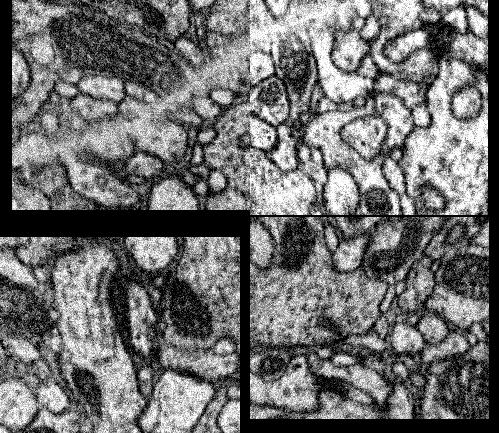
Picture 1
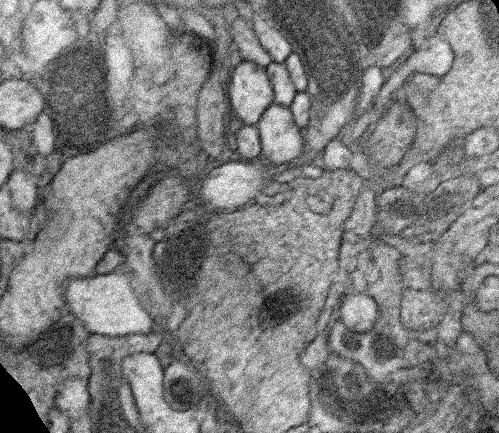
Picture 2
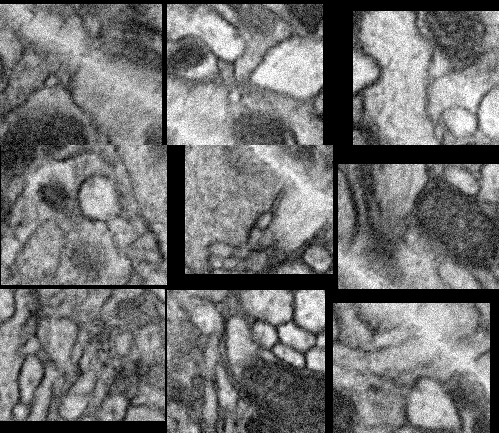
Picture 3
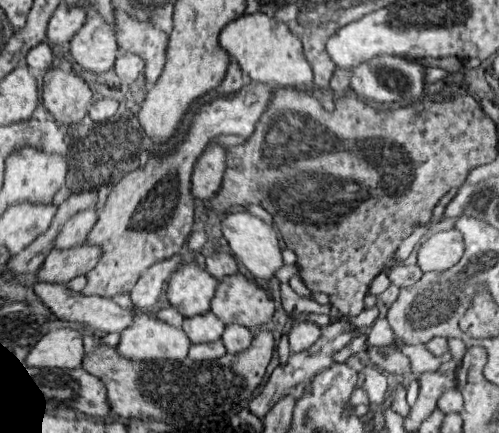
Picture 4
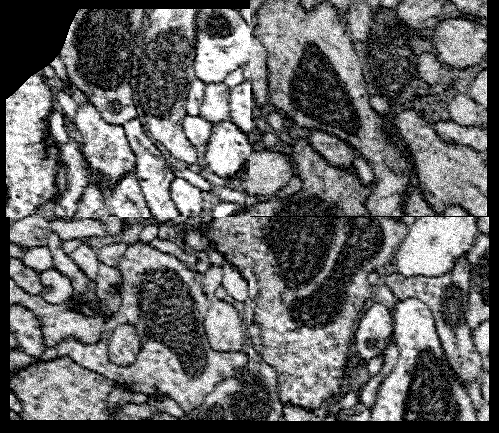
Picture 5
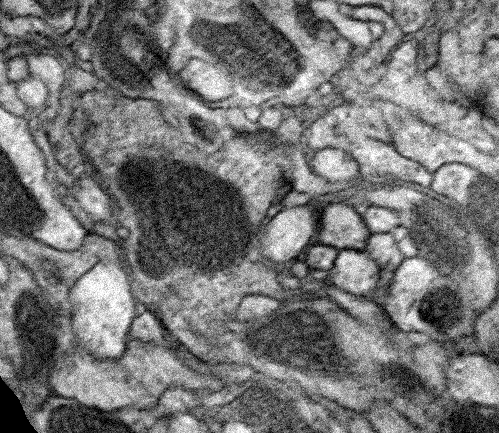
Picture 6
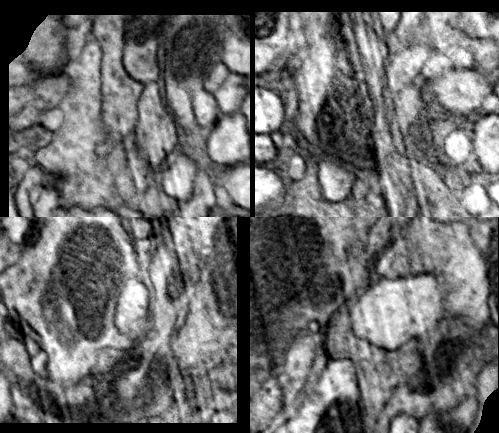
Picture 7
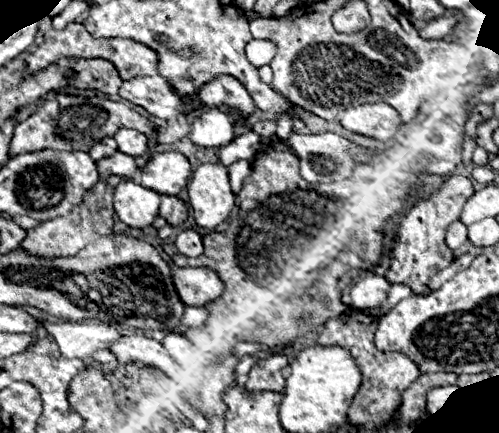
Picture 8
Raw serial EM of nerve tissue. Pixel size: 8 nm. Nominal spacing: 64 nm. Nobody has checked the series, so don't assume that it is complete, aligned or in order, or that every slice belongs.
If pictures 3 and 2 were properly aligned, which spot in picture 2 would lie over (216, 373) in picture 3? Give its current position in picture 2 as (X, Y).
(365, 109)

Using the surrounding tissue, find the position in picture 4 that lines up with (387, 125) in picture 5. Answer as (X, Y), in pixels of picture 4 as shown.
(163, 131)

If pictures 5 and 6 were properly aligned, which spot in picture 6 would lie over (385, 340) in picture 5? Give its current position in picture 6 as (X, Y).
(71, 197)

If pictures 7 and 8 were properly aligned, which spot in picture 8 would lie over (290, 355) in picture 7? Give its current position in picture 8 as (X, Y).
(378, 279)

